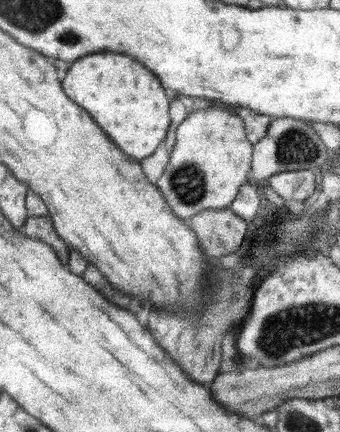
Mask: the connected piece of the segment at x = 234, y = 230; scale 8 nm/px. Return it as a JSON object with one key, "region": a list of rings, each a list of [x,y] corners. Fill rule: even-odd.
{"region":[[[230,208],[202,210],[187,222],[207,257],[219,259],[243,244],[247,221]]]}

